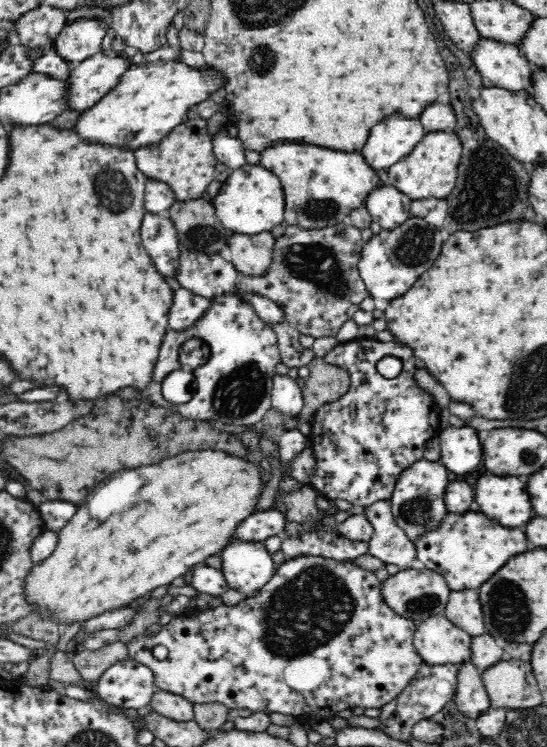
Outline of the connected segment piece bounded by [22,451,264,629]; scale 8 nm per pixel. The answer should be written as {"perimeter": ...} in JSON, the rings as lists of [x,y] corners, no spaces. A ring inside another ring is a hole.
{"perimeter":[[[206,451],[188,452],[188,454],[182,454],[176,458],[164,460],[158,466],[150,465],[119,471],[118,474],[104,480],[96,486],[94,491],[88,493],[84,502],[77,507],[76,514],[66,522],[66,526],[60,532],[57,532],[58,540],[54,552],[50,556],[46,556],[44,560],[32,564],[32,568],[28,570],[28,574],[22,580],[24,603],[28,603],[30,612],[36,613],[38,619],[52,621],[63,629],[74,622],[83,623],[104,613],[119,611],[144,601],[155,588],[170,585],[176,578],[186,575],[190,568],[201,564],[208,556],[224,549],[224,544],[228,542],[228,538],[236,526],[255,511],[255,505],[264,487],[258,467],[258,463],[246,463],[238,458],[227,456],[224,452]]]}

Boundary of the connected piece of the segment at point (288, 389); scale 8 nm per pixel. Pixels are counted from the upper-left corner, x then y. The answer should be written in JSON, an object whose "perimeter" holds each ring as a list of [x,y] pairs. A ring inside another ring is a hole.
{"perimeter":[[[276,374],[273,378],[272,405],[285,418],[296,417],[303,410],[304,396],[296,379]]]}

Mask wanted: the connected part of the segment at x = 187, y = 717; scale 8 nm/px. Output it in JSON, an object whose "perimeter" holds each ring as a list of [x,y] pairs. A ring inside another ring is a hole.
{"perimeter":[[[156,689],[151,698],[151,703],[156,713],[167,716],[172,720],[178,722],[194,720],[195,703],[181,694],[174,694],[173,692]]]}

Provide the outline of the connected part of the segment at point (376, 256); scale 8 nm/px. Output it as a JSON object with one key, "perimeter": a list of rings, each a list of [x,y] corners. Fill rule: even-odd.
{"perimeter":[[[414,216],[404,222],[402,226],[396,227],[391,231],[383,229],[377,235],[373,235],[364,245],[359,262],[360,274],[368,290],[372,293],[372,297],[391,301],[400,295],[406,294],[414,286],[414,283],[435,265],[444,243],[440,229],[428,224],[425,219]]]}

